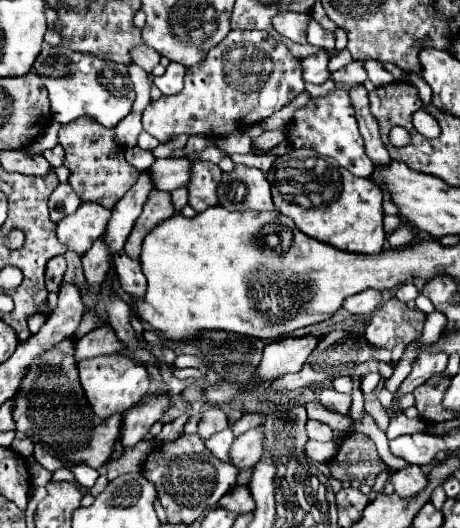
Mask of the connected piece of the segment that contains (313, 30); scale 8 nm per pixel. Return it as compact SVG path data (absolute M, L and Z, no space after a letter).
M311 18L311 24L307 28L307 36L309 36L309 44L313 44L317 48L323 48L323 50L335 48L335 36L331 32L323 30L313 18Z

